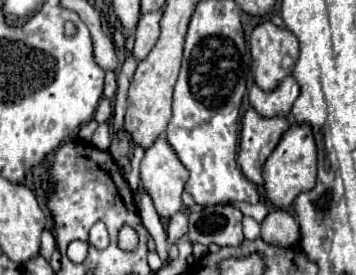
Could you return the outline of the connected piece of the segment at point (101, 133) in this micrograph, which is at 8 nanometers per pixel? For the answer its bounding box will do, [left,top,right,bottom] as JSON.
[90,122,110,150]

